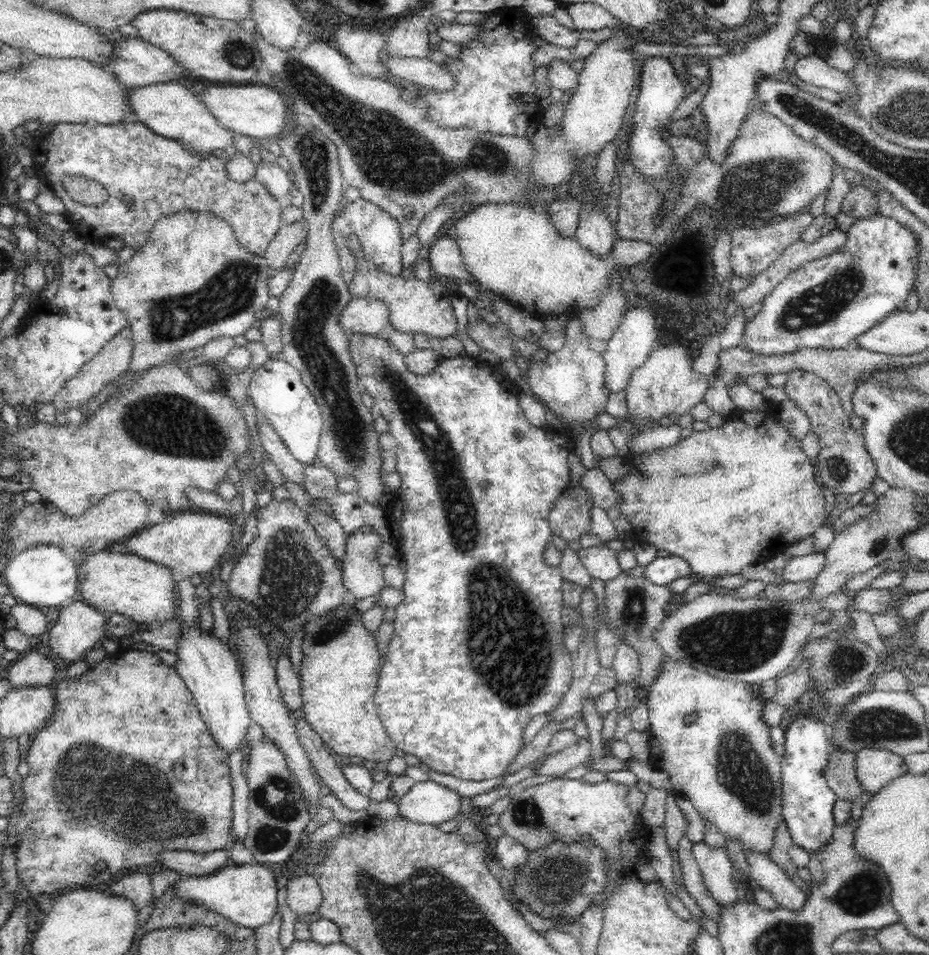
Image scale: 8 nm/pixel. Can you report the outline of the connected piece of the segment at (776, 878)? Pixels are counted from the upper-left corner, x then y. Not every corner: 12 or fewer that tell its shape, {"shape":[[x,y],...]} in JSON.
{"shape":[[748,852],[748,875],[773,902],[798,911],[807,900],[766,854]]}

